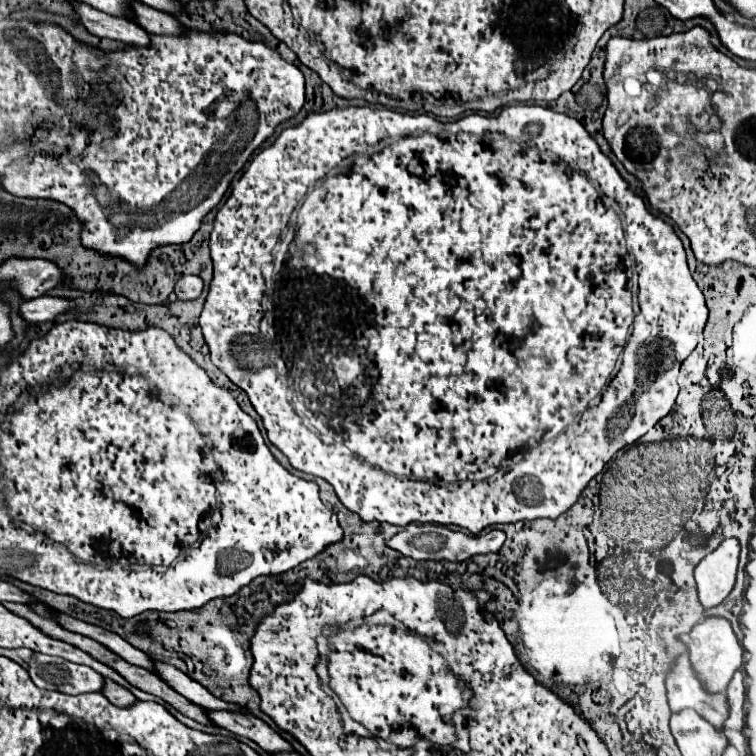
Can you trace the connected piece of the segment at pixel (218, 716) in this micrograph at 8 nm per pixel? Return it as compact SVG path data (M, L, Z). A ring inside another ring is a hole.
M209 712L209 716L213 716L213 722L237 736L245 736L251 738L253 742L257 742L263 750L271 752L271 754L279 754L279 752L293 752L291 742L287 742L277 730L273 730L269 724L265 724L263 720L251 716L251 714L237 714L237 712Z

